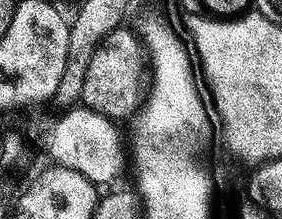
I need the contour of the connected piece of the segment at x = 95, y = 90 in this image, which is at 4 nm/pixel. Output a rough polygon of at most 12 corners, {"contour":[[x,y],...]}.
{"contour":[[128,26],[94,50],[83,107],[127,121],[142,102],[146,50]]}

